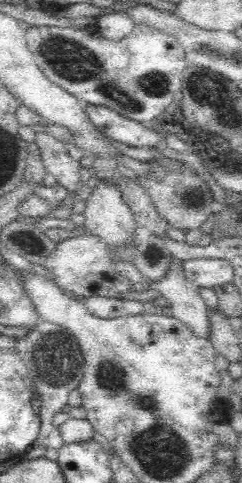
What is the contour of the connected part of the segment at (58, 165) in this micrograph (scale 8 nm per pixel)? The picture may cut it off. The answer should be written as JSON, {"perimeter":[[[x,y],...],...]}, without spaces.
{"perimeter":[[[37,132],[33,141],[41,150],[45,170],[56,179],[56,183],[69,192],[81,189],[84,183],[80,181],[81,167],[66,151],[64,142],[46,134]]]}

